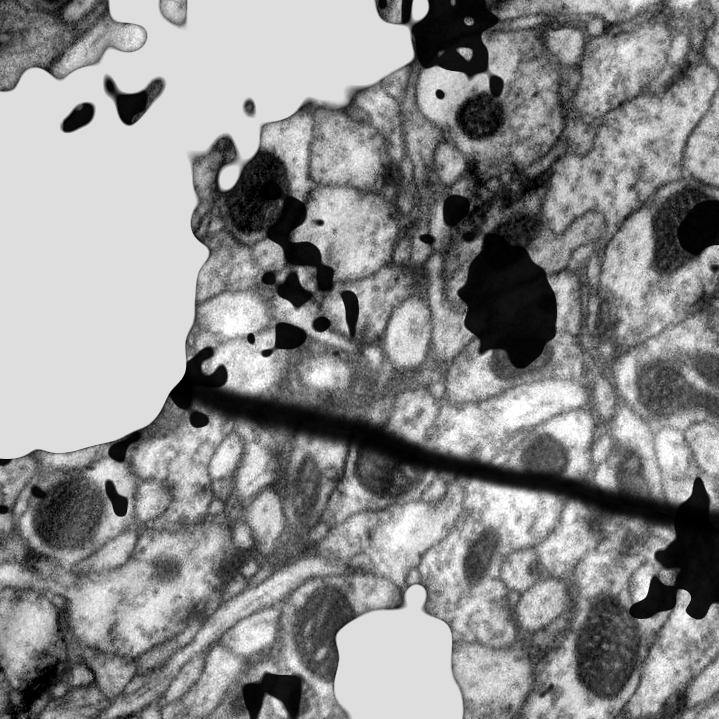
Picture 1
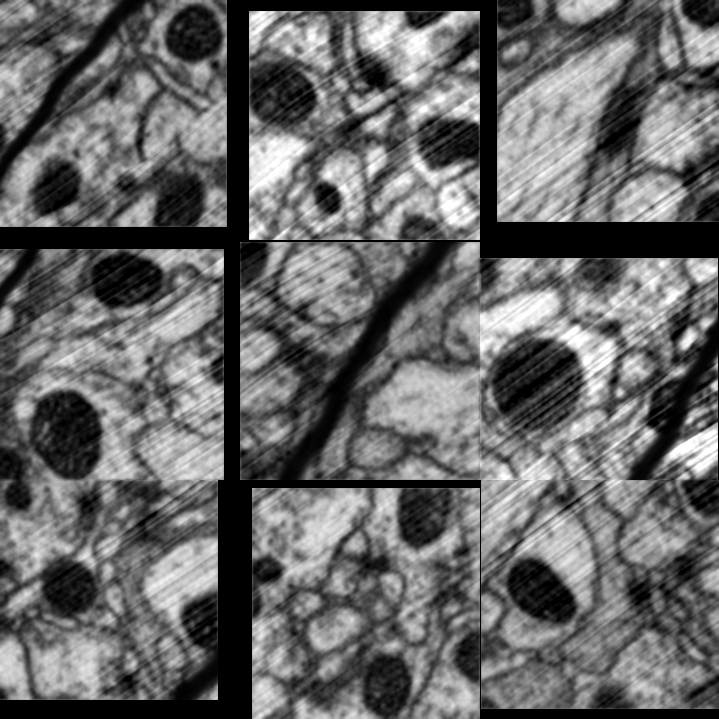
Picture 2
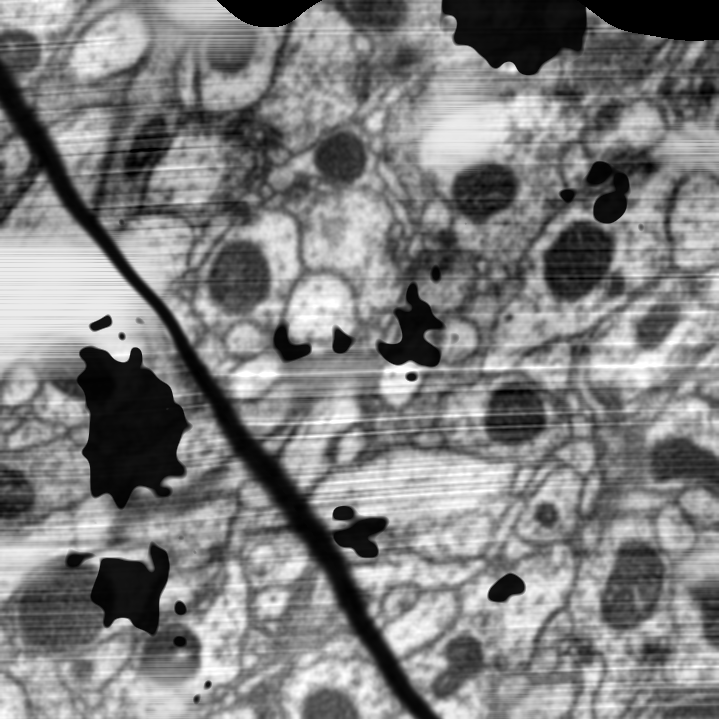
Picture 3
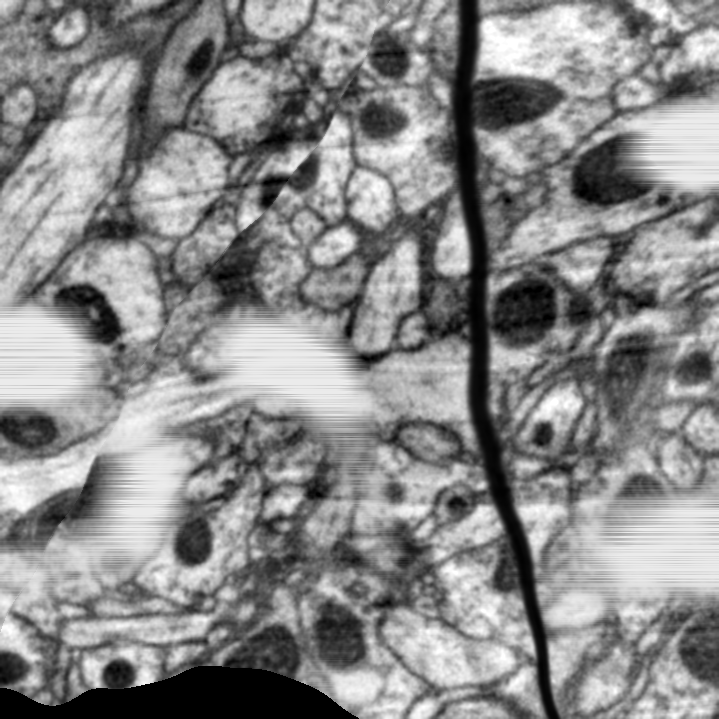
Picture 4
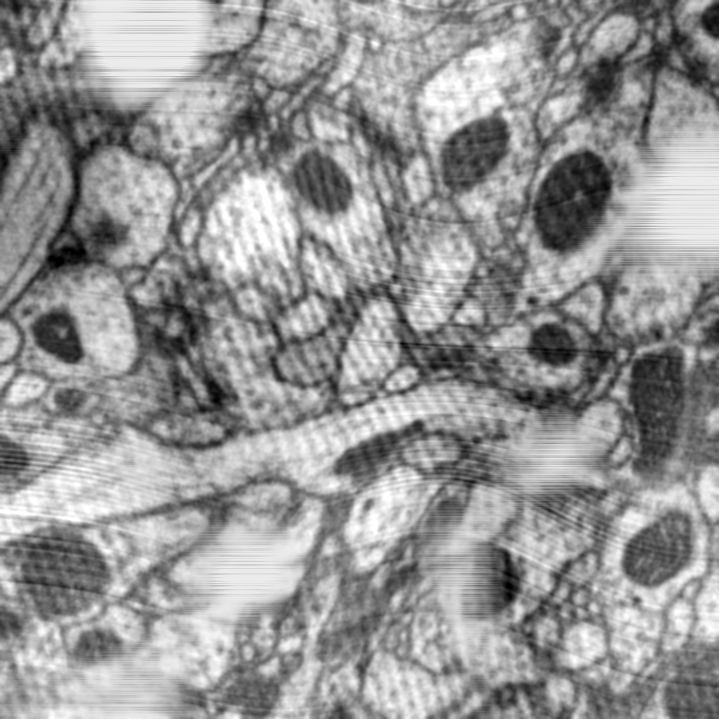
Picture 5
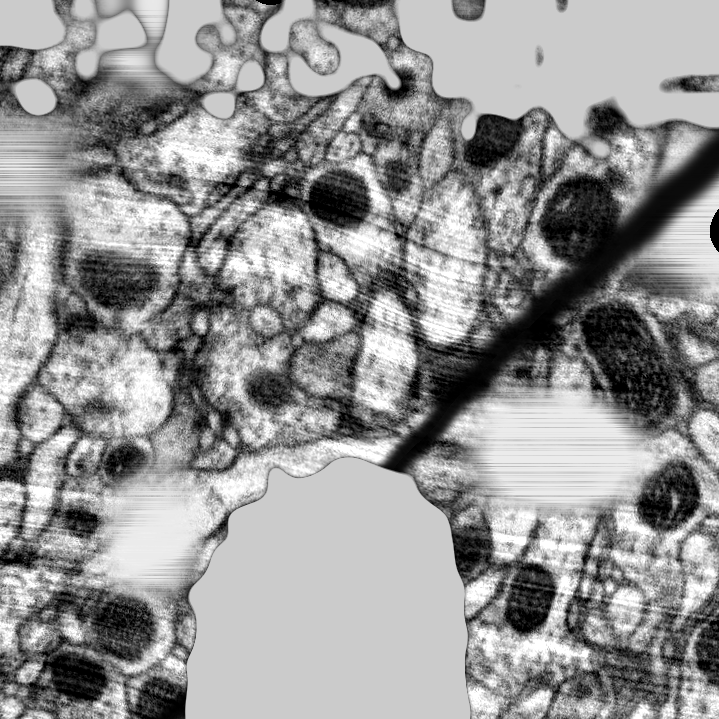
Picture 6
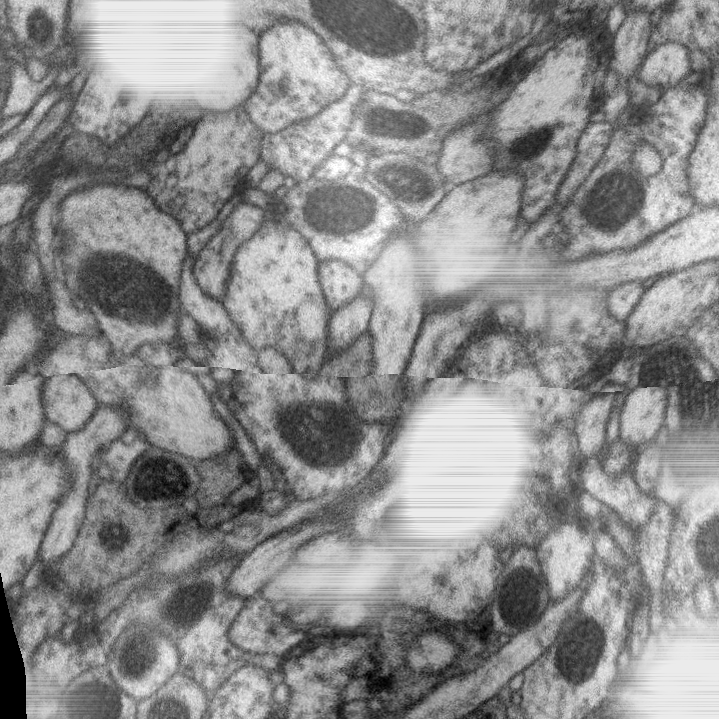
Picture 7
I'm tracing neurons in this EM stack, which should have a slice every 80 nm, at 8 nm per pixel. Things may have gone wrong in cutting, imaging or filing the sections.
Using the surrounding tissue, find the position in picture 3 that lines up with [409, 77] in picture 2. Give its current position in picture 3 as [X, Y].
[632, 397]

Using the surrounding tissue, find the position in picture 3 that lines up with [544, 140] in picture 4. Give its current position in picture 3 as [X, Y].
[520, 229]

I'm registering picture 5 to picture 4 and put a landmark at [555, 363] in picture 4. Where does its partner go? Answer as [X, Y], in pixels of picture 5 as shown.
[588, 386]

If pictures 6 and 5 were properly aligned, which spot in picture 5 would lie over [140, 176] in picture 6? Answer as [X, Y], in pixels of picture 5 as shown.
[140, 140]

